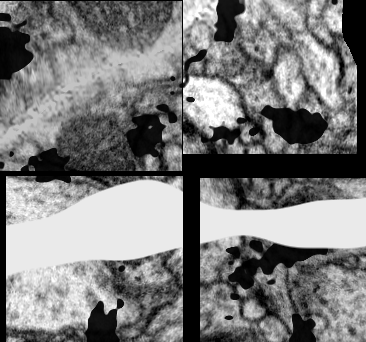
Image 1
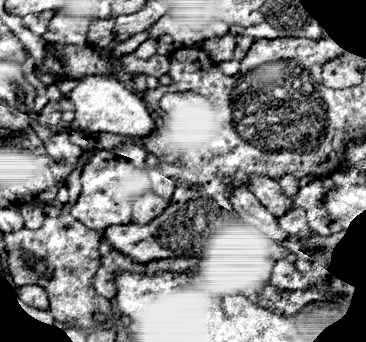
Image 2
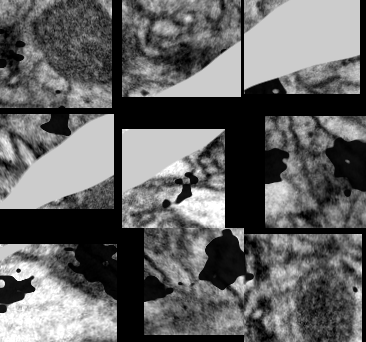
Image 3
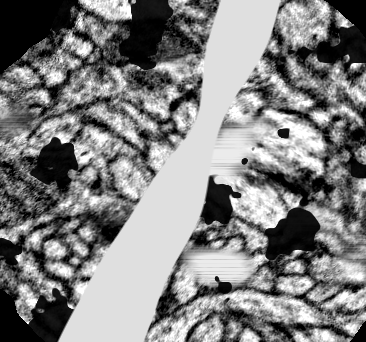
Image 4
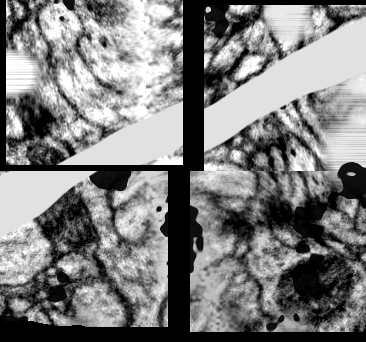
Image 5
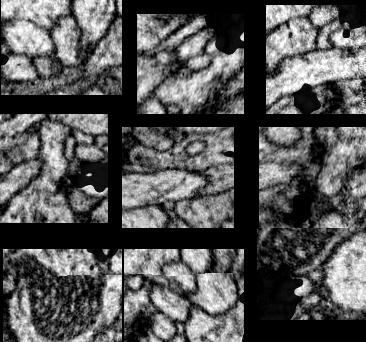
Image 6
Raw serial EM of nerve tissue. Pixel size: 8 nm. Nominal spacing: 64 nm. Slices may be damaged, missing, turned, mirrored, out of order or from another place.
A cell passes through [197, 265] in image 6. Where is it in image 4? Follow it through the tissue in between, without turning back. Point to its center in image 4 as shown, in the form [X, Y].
[185, 116]

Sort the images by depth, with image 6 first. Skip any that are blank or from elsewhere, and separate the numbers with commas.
6, 5, 4, 3, 2, 1

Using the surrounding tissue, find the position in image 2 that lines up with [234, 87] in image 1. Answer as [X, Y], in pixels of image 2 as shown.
[97, 72]

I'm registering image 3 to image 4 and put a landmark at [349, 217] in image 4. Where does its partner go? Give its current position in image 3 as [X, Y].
[300, 265]

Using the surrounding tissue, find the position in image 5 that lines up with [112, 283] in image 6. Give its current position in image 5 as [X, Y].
[270, 277]

